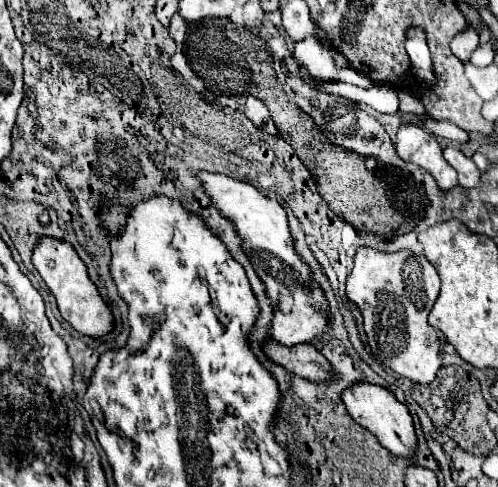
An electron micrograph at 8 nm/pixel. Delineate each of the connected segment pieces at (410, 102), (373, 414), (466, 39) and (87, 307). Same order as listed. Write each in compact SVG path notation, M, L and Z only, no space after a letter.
M401 90L401 92L399 92L399 110L401 110L401 112L411 112L411 114L419 116L419 118L421 118L421 122L431 120L431 116L425 112L425 108L423 108L421 100L413 98L413 96L411 96L409 92L405 92L405 90Z
M355 382L349 388L345 388L341 392L341 400L347 408L347 412L351 414L351 418L361 424L363 428L371 430L379 442L395 456L411 456L415 452L415 430L413 430L413 418L409 414L409 410L405 408L405 404L401 404L391 390L377 386L377 384L367 384L367 382Z
M469 26L469 28L465 28L465 32L455 34L449 46L451 46L453 54L455 54L461 62L469 62L473 50L477 48L477 44L479 44L479 36L477 36L475 28Z
M49 236L41 238L41 242L33 250L33 264L41 274L41 278L45 280L47 288L53 292L63 320L67 320L79 334L101 338L113 330L111 308L103 302L97 286L89 280L83 260L77 256L77 252L69 242L55 240Z

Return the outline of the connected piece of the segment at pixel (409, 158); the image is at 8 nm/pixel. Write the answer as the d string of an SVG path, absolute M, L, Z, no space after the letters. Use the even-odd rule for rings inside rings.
M401 126L397 132L395 148L401 160L417 164L431 172L441 190L448 191L457 185L457 172L445 162L439 142L421 126Z

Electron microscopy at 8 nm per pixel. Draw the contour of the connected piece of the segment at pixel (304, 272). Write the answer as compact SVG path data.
M199 170L197 180L201 182L205 194L209 194L213 206L217 206L219 214L233 222L237 236L241 238L241 250L247 254L257 276L265 284L265 294L273 304L269 336L285 346L303 344L319 336L329 324L327 300L321 288L311 280L307 264L299 260L299 254L293 248L283 206L277 200L267 198L253 184L235 180L225 174Z

